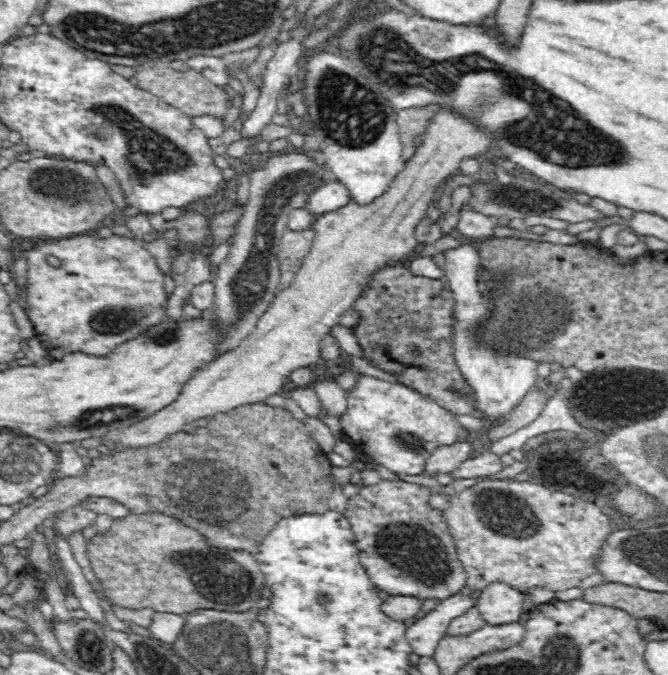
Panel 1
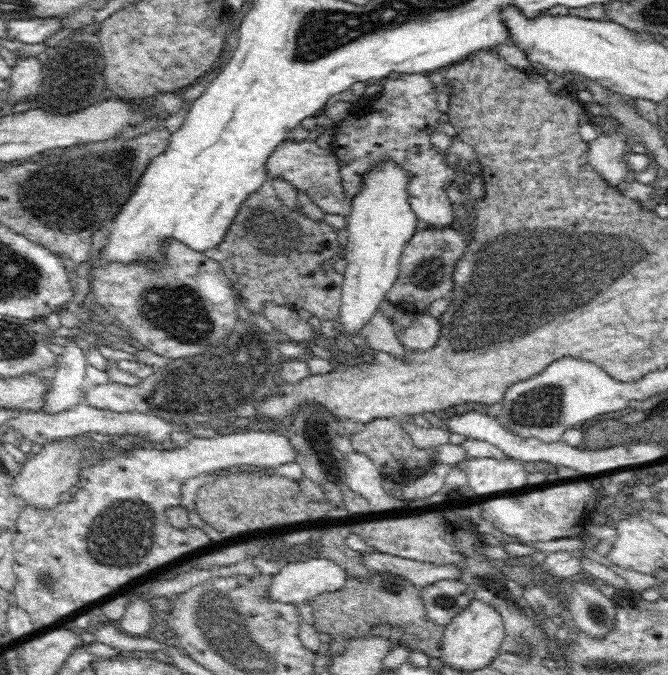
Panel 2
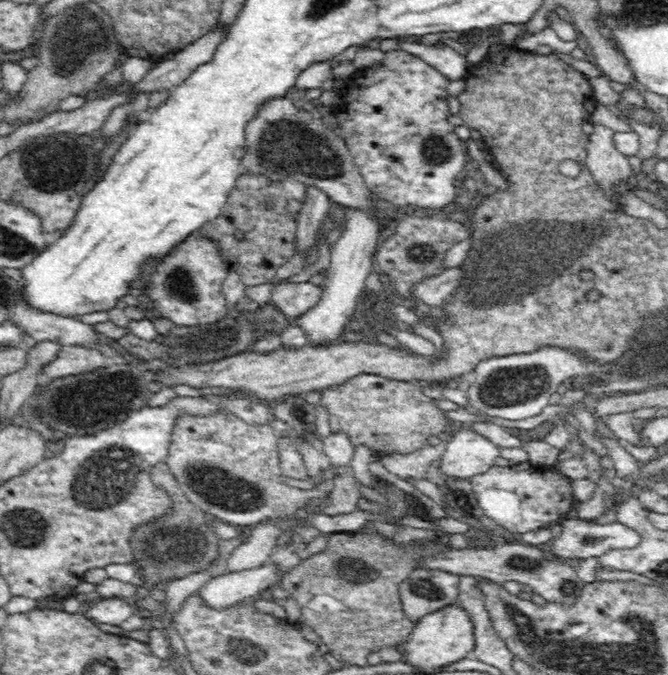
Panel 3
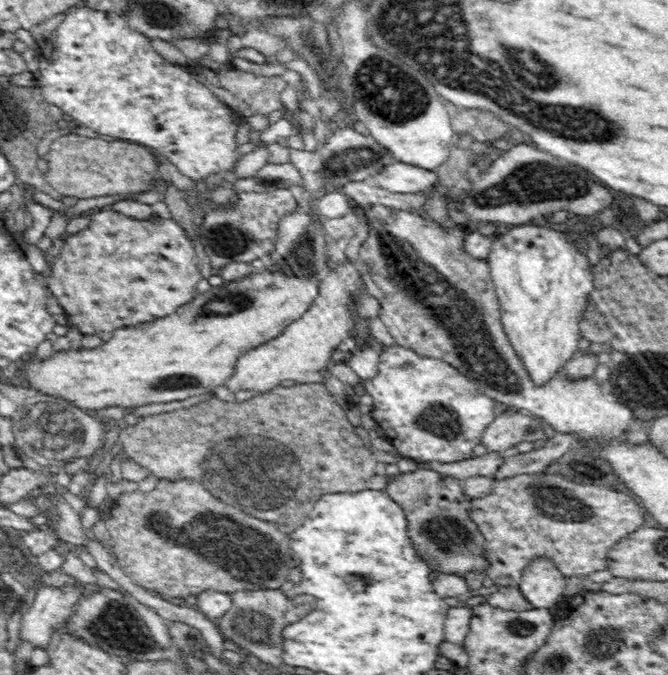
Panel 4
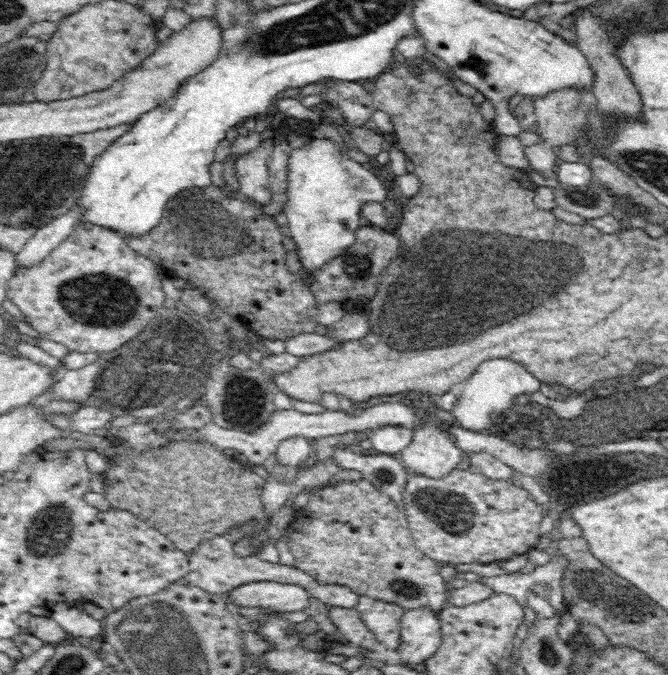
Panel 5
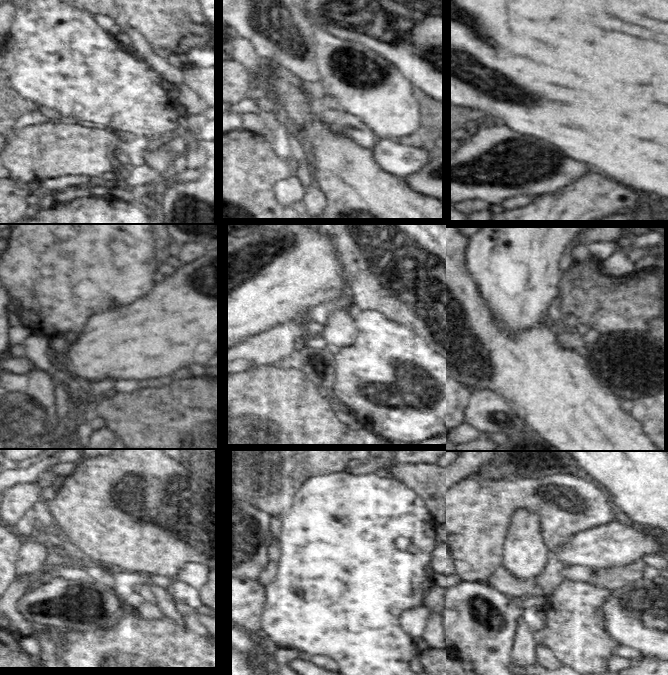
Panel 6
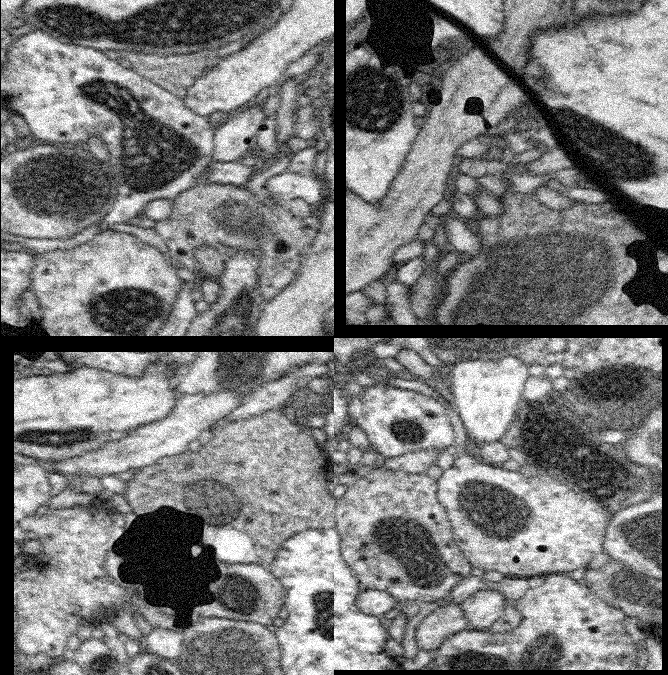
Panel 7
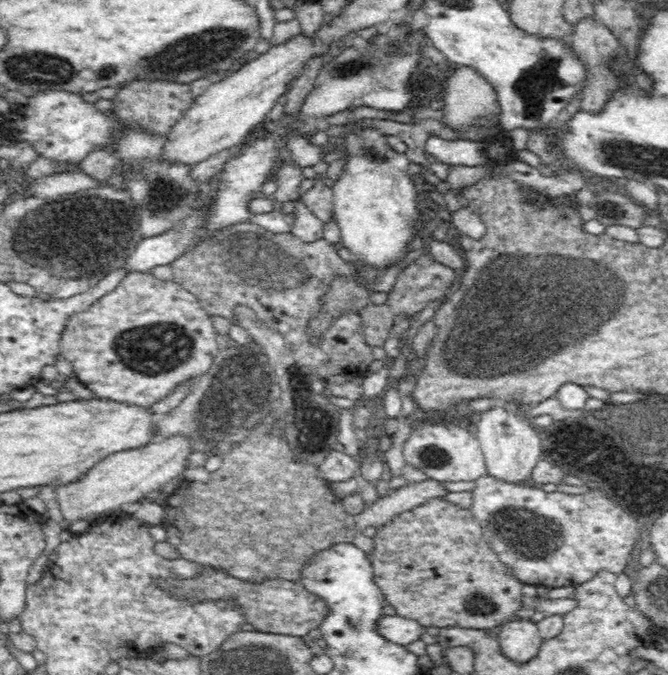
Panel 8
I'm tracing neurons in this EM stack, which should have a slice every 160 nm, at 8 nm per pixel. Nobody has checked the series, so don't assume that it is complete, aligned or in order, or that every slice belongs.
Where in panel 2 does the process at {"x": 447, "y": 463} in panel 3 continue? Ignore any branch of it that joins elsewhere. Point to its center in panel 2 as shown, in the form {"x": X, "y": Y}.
{"x": 494, "y": 479}

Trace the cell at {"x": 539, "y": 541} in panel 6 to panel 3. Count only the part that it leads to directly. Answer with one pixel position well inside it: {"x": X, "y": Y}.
{"x": 444, "y": 636}

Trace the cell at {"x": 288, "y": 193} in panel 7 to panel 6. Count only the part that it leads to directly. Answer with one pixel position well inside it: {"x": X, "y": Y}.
{"x": 404, "y": 162}

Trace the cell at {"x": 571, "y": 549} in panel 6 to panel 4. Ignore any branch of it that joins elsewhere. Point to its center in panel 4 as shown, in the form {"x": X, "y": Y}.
{"x": 649, "y": 555}

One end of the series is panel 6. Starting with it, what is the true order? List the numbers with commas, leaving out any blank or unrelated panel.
6, 4, 1, 7, 8, 5, 2, 3

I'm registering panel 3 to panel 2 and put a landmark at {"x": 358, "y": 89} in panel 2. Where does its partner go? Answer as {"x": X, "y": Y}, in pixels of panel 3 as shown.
{"x": 364, "y": 60}

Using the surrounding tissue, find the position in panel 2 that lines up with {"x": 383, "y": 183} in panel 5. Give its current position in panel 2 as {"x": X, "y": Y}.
{"x": 452, "y": 179}

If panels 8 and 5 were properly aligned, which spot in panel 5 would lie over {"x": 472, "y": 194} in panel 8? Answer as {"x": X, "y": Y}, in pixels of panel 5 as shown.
{"x": 425, "y": 168}

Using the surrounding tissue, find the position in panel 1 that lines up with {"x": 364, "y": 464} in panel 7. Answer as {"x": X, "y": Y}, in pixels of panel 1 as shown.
{"x": 365, "y": 474}

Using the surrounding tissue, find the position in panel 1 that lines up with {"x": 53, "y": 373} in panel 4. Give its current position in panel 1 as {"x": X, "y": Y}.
{"x": 19, "y": 400}

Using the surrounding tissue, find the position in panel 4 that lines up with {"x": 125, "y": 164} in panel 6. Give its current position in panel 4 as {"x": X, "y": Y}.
{"x": 166, "y": 181}

